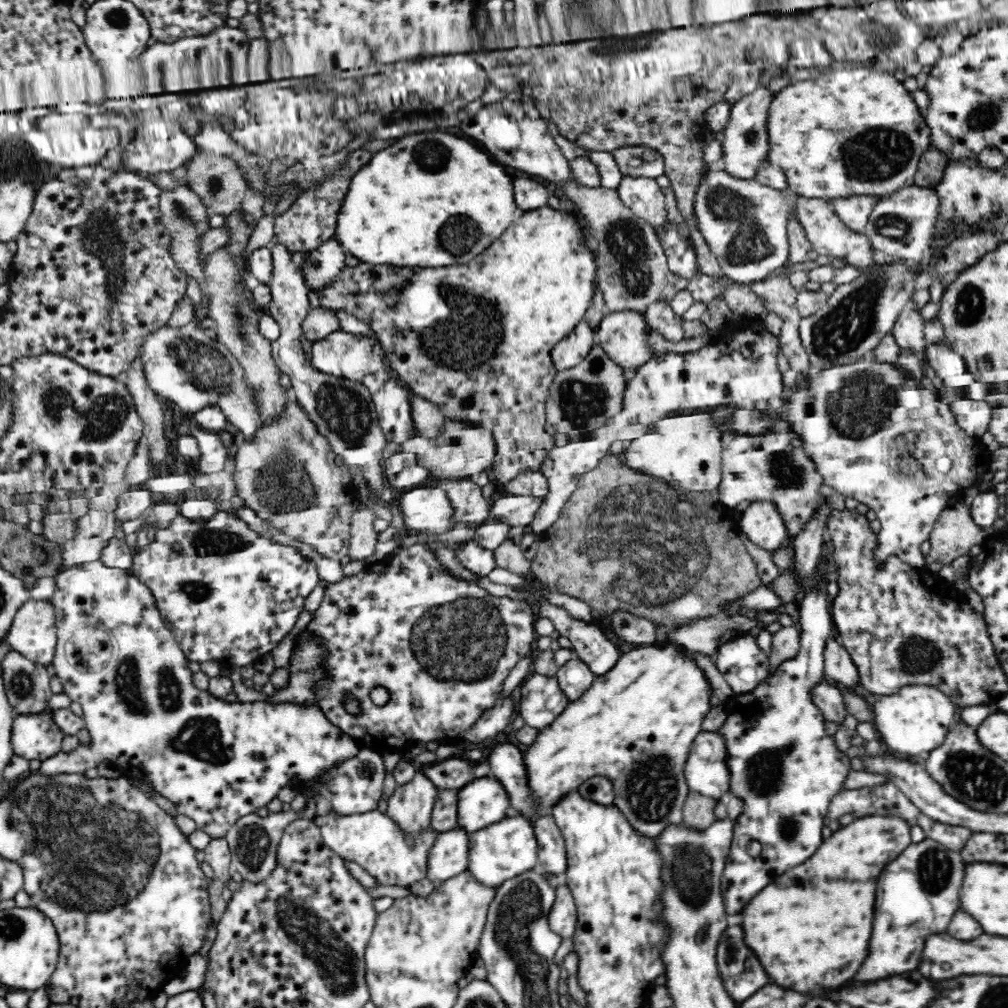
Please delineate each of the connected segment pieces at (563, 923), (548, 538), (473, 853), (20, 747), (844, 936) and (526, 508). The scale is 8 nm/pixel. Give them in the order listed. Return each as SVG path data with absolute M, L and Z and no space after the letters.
M567 885L556 886L556 898L548 913L548 924L552 932L561 938L570 938L575 931L577 908Z
M612 454L602 458L596 468L580 476L576 490L572 492L569 500L562 507L559 518L540 534L537 551L531 559L531 574L535 576L537 583L548 590L585 600L591 607L603 612L605 618L616 609L624 609L648 619L655 626L666 625L666 627L687 623L698 617L718 615L721 606L726 601L746 596L762 586L762 579L756 571L756 563L744 545L744 536L741 535L740 526L741 516L738 516L733 508L720 502L713 492L696 493L683 489L674 481L671 481L672 484L666 484L666 482L664 479L642 474L636 469L626 468L623 466L621 455L619 455L619 459Z
M511 812L496 824L490 824L478 832L467 835L467 871L478 884L497 889L505 880L518 876L525 870L538 868L538 844L531 821Z
M50 713L38 715L18 715L12 728L13 752L33 763L48 761L63 752L64 734Z
M864 816L854 819L848 825L840 826L820 848L800 866L792 867L778 875L744 912L746 940L756 956L762 960L766 972L776 984L792 988L802 994L820 992L834 988L858 974L870 954L870 938L874 926L874 882L882 868L900 855L910 843L909 824L901 818L891 816Z
M504 494L492 502L490 514L483 524L502 523L512 528L530 525L541 502L542 498Z

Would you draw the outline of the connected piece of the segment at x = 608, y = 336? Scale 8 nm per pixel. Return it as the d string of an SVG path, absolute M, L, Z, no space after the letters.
M635 310L608 313L598 326L596 342L624 373L636 373L655 355L648 321Z

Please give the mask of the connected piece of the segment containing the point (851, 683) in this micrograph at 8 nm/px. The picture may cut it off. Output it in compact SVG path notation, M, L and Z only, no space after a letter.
M836 631L828 635L824 652L824 678L828 682L861 691L856 667L850 654L837 638Z

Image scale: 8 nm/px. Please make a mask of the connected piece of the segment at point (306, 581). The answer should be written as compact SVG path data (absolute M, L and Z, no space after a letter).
M219 510L208 521L193 522L180 521L173 528L168 530L159 530L155 534L155 539L150 544L145 544L138 548L138 552L132 557L130 571L136 575L142 584L145 584L154 595L155 603L159 613L163 617L166 628L176 637L180 648L184 651L189 661L198 661L200 664L206 660L216 659L218 662L224 658L233 658L232 664L246 666L246 664L255 664L262 656L270 654L274 646L290 632L294 622L298 620L300 612L303 611L302 602L310 594L310 591L318 584L318 573L316 573L316 564L312 563L302 552L300 548L292 545L280 544L271 539L262 537L258 532L250 529L249 525L238 518L235 512Z

